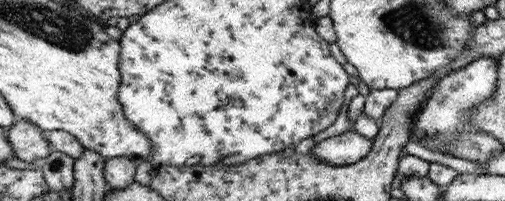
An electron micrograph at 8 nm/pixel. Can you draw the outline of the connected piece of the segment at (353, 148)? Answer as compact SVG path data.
M353 130L333 134L329 132L319 138L311 154L330 165L350 165L360 161L372 149L372 144L373 140Z

